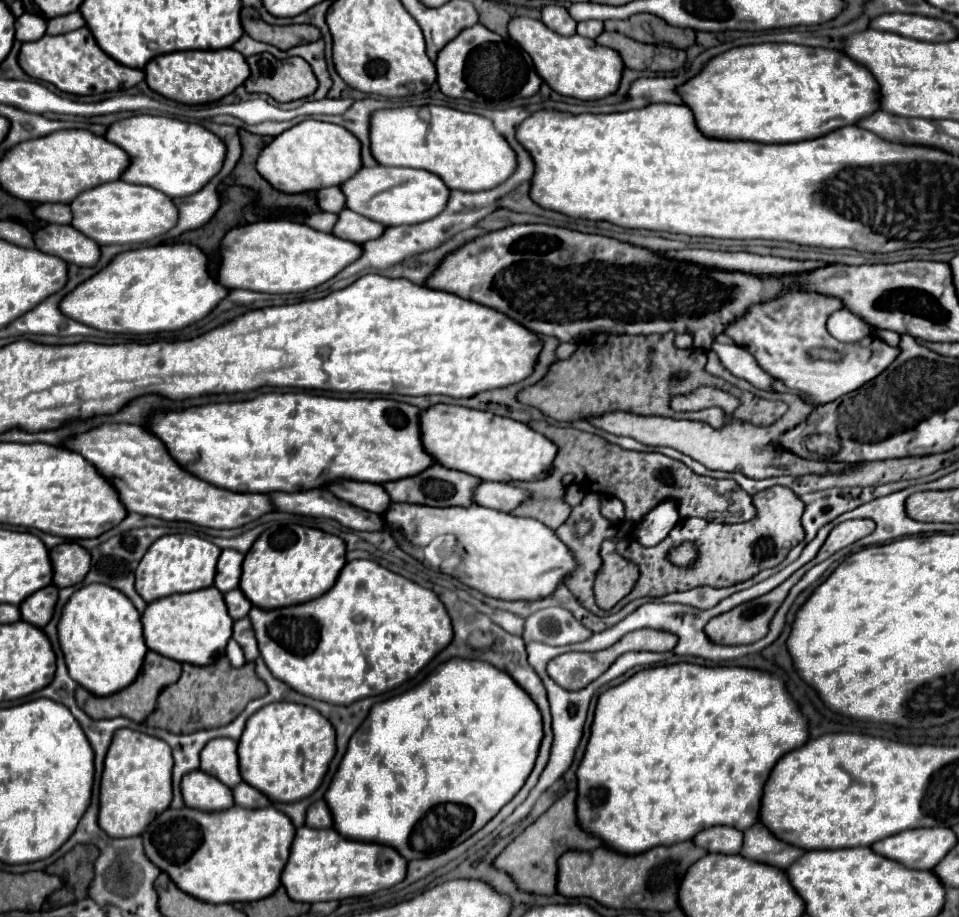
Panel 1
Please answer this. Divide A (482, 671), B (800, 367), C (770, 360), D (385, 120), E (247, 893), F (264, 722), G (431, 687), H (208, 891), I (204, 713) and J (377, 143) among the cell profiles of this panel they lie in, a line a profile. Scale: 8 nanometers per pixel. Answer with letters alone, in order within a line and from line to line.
A G
B C
D J
E H
F
I

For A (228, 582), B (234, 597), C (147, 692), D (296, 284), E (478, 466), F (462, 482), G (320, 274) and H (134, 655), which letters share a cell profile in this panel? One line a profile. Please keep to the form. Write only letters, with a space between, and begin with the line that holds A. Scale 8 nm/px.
A
B
C
D G
E
F
H

